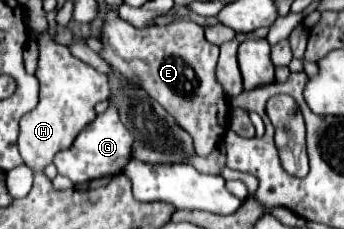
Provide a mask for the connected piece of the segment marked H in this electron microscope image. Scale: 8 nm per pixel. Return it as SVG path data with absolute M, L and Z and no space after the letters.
M47 31L31 35L31 41L39 47L39 63L35 77L39 79L39 105L21 117L19 153L27 167L45 169L53 163L55 153L73 145L75 137L95 119L95 103L109 97L107 77L95 67L79 61L69 53L65 45L59 45Z

